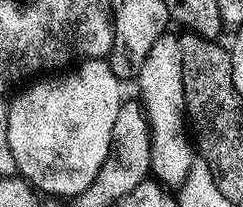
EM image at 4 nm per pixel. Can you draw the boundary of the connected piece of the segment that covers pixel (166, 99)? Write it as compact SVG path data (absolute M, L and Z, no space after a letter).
M165 34L158 38L158 42L154 42L153 49L146 56L146 62L142 62L142 70L138 77L139 84L138 96L144 105L144 113L148 116L150 130L151 175L161 185L169 189L172 187L172 190L179 189L180 185L186 182L194 166L194 144L186 127L182 90L182 56L180 42L175 35Z

